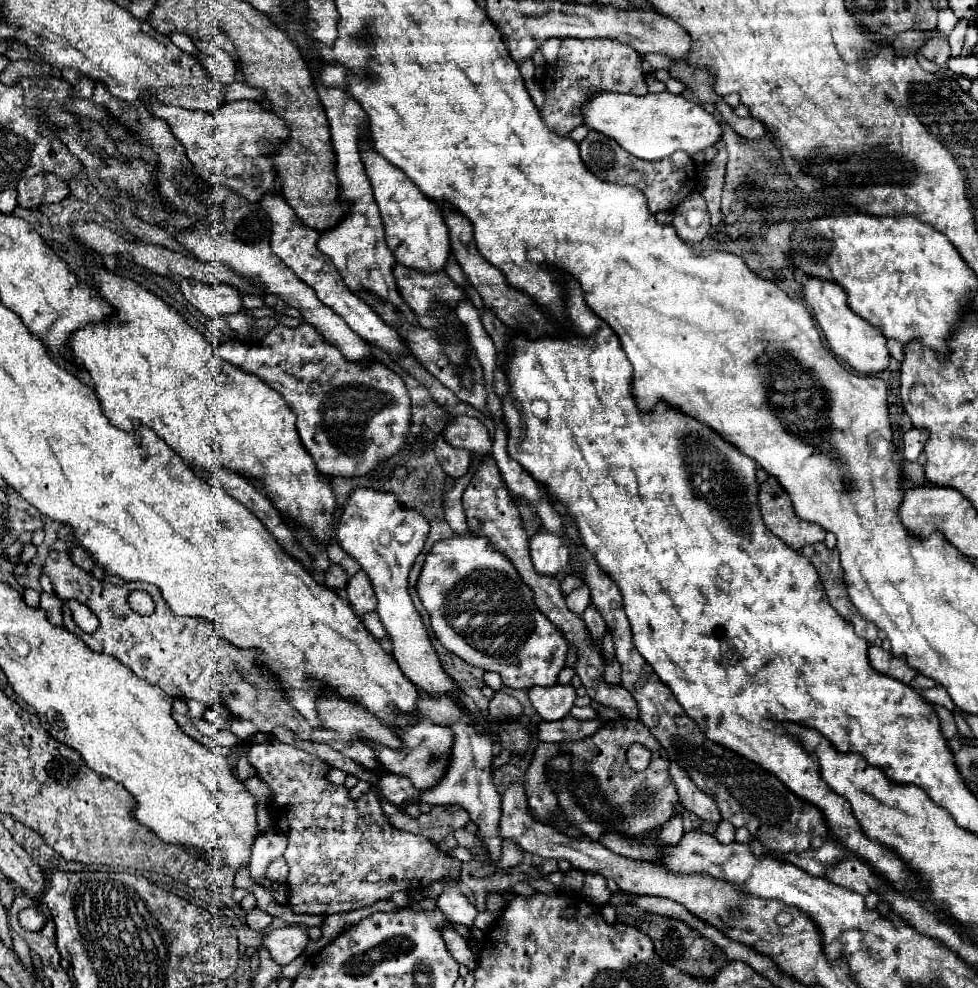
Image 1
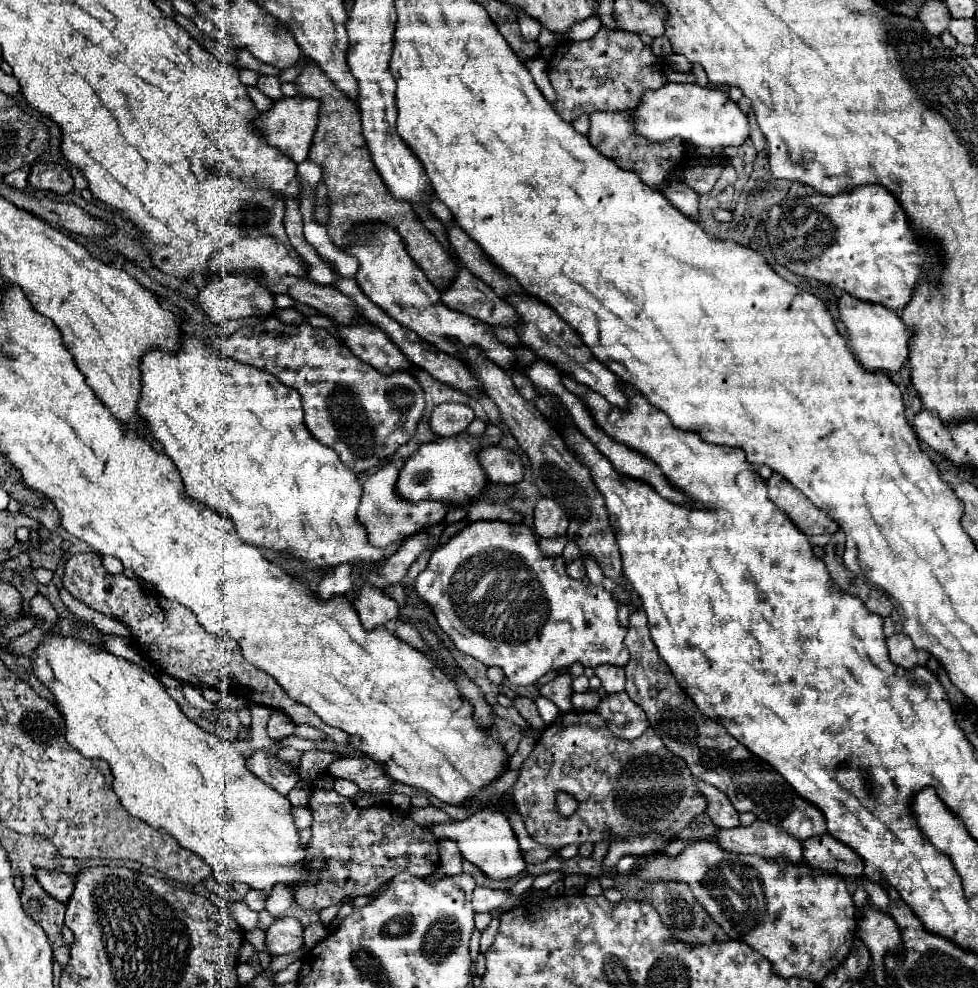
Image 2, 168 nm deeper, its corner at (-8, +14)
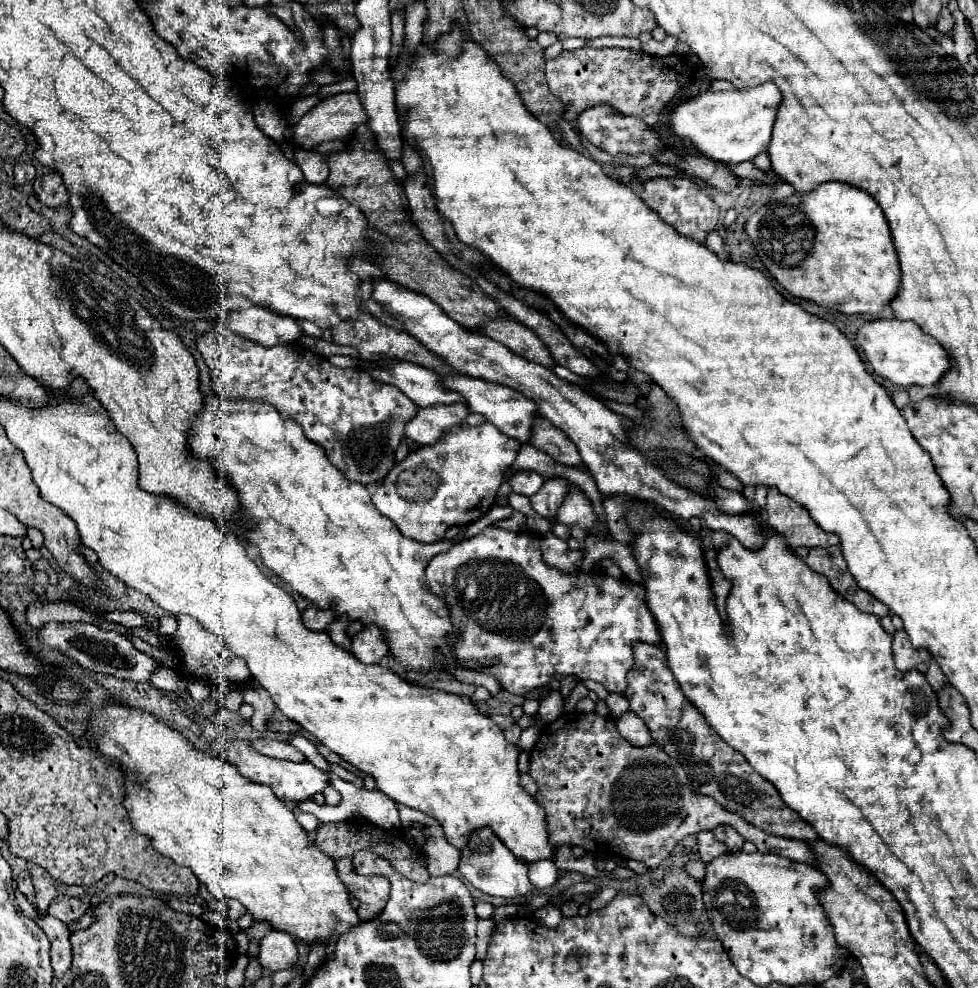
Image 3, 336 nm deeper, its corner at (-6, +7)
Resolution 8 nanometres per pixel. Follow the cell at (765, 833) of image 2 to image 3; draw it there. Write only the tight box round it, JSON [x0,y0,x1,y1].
[697,832,729,862]

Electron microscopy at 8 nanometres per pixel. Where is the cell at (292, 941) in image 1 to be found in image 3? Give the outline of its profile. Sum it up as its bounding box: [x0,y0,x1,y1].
[259,930,297,972]

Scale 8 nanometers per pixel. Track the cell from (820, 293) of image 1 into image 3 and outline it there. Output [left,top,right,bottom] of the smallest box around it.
[857,320,951,386]

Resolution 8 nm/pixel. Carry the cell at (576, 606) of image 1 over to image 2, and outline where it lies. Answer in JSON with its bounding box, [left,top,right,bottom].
[567,559,585,579]

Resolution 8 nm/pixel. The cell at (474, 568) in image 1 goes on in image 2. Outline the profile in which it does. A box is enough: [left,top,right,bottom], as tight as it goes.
[415,521,629,685]

